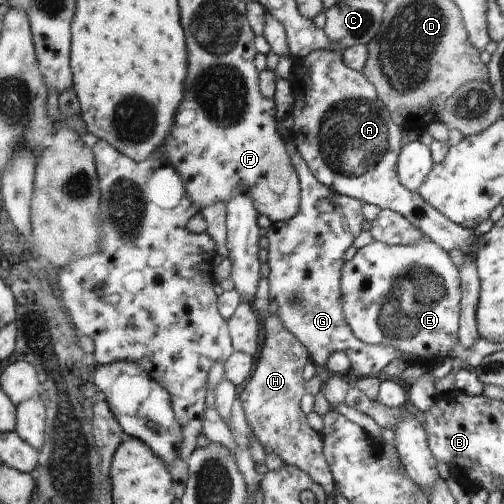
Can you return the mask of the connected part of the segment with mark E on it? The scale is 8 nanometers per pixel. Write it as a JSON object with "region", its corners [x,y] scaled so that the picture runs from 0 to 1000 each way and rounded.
{"region":[[[851,470],[813,486],[766,486],[742,478],[714,492],[679,532],[675,577],[685,635],[702,663],[728,683],[778,687],[817,706],[819,716],[865,716],[889,706],[887,700],[909,683],[913,579],[919,579],[913,556],[893,504]]]}

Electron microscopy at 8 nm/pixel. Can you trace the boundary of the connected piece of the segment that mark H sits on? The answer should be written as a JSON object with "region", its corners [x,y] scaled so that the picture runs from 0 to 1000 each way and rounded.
{"region":[[[534,625],[522,631],[522,643],[528,647],[526,688],[520,690],[520,700],[500,750],[492,754],[488,770],[472,786],[482,800],[488,831],[494,835],[502,865],[524,887],[528,901],[544,901],[562,915],[563,923],[581,923],[585,929],[595,931],[597,937],[611,940],[619,952],[645,970],[647,980],[657,980],[665,988],[667,956],[659,952],[659,933],[645,913],[645,901],[639,901],[639,869],[635,869],[631,857],[623,857],[615,847],[615,841],[609,837],[609,823],[595,810],[595,790],[603,786],[603,778],[609,778],[609,760],[603,758],[599,734],[611,722],[611,714],[617,714],[613,694],[579,659],[573,659],[560,645],[552,627]]]}

